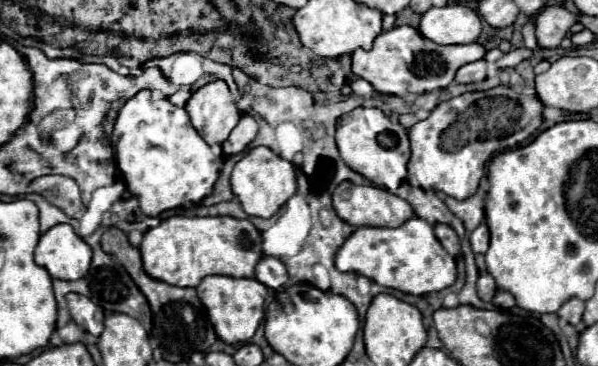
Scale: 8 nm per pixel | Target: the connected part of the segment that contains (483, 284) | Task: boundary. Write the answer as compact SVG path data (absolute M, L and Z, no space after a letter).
M482 273L480 275L480 279L478 279L478 293L480 293L480 299L492 301L492 297L496 293L496 283L494 283L494 277L490 273Z

